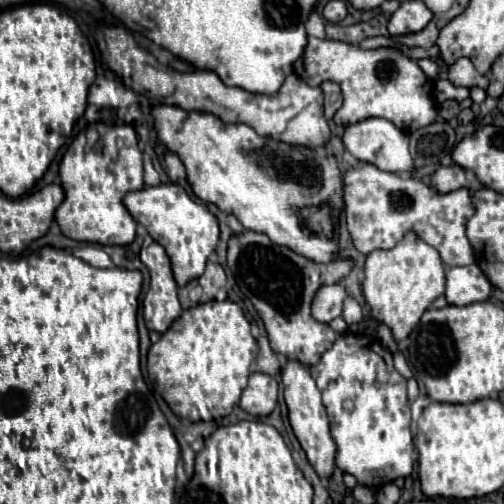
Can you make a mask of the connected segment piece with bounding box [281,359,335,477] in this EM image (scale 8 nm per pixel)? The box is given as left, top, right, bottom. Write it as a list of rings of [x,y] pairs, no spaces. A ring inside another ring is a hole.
[[[291,359],[281,367],[281,383],[285,387],[285,403],[289,409],[289,423],[291,423],[295,437],[299,439],[299,443],[301,443],[303,451],[307,453],[307,459],[309,459],[311,467],[317,471],[317,475],[331,477],[333,467],[335,467],[335,443],[329,433],[329,417],[321,403],[321,393],[313,381],[309,369],[303,363],[299,363],[297,359]]]

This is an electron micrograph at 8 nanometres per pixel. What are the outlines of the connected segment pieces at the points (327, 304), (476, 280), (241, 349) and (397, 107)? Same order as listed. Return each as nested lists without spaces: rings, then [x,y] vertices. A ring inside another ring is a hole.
[[[335,283],[335,285],[323,285],[311,305],[311,317],[319,323],[329,323],[335,317],[341,317],[343,313],[343,301],[347,297],[347,291]]]
[[[477,265],[451,267],[445,271],[445,299],[451,305],[469,305],[487,301],[493,285]]]
[[[209,301],[183,315],[149,349],[147,373],[181,419],[191,422],[215,420],[233,411],[241,391],[247,387],[251,361],[257,355],[257,341],[241,307],[233,301]]]
[[[309,37],[305,53],[297,61],[297,75],[307,85],[321,85],[323,81],[335,81],[341,87],[343,107],[333,117],[333,121],[337,125],[353,125],[353,123],[359,123],[369,117],[381,117],[381,119],[395,123],[395,127],[403,129],[405,133],[411,133],[419,127],[433,123],[435,115],[437,115],[437,103],[431,95],[431,87],[433,87],[431,79],[419,69],[419,65],[415,61],[411,61],[399,49],[393,49],[393,47],[389,47],[389,49],[383,49],[383,47],[381,49],[357,49],[349,43],[321,41],[317,37]]]

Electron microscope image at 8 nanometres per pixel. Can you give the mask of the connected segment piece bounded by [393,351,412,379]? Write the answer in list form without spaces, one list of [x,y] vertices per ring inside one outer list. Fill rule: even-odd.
[[[400,351],[393,354],[393,360],[394,360],[393,363],[394,363],[395,369],[397,369],[397,371],[402,376],[404,376],[406,379],[409,379],[412,377],[412,372],[408,365],[408,362]]]

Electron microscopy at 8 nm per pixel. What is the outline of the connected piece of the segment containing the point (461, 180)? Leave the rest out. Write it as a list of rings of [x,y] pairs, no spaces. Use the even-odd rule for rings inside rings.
[[[451,165],[451,167],[439,167],[433,173],[433,185],[439,193],[451,193],[457,191],[461,187],[465,187],[467,177],[465,177],[465,169],[459,165]]]

